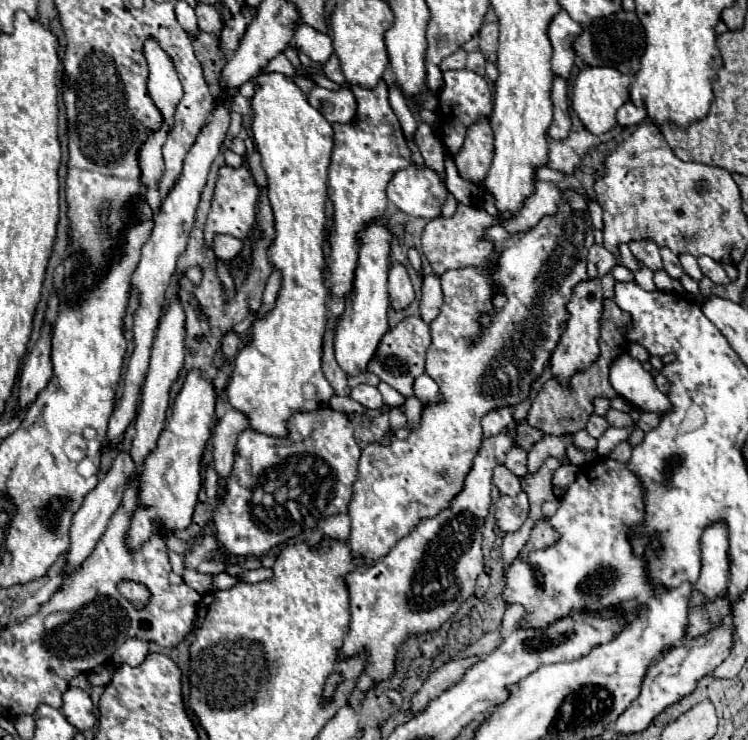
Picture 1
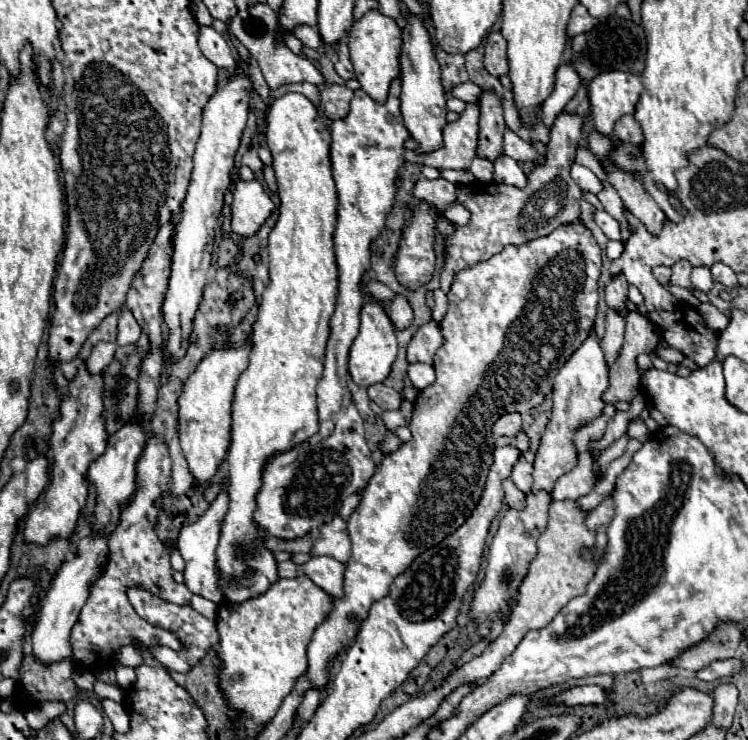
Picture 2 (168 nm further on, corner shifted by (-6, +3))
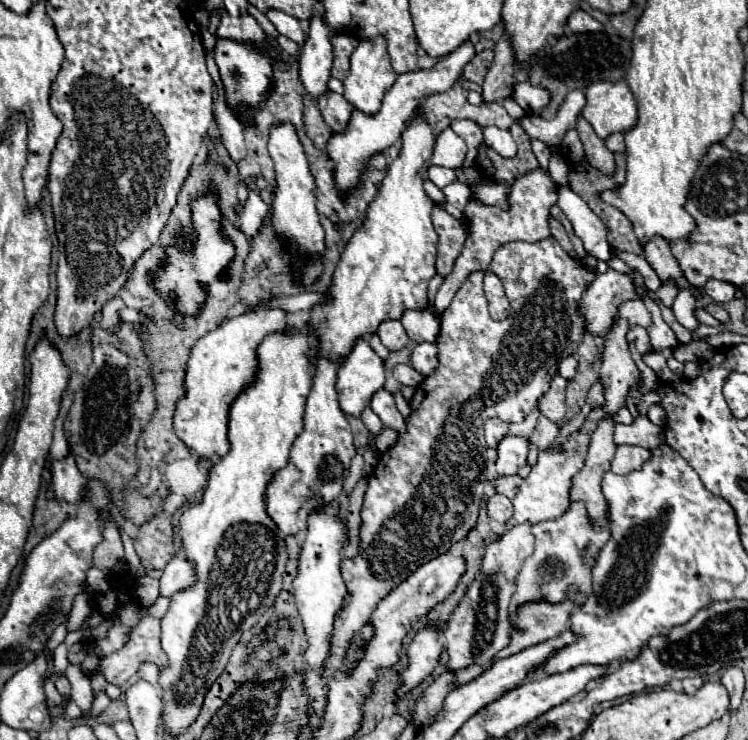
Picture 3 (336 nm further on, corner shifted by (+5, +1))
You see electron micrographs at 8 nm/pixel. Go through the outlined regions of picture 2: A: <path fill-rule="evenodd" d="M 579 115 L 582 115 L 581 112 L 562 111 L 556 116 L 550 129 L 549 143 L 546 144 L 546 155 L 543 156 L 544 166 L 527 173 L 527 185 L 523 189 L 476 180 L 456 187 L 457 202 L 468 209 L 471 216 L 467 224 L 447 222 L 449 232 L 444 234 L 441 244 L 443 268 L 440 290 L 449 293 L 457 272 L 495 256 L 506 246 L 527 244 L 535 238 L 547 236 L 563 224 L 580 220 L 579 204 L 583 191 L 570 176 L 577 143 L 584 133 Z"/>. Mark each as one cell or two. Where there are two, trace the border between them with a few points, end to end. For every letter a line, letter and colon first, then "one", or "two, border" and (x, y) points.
A: one

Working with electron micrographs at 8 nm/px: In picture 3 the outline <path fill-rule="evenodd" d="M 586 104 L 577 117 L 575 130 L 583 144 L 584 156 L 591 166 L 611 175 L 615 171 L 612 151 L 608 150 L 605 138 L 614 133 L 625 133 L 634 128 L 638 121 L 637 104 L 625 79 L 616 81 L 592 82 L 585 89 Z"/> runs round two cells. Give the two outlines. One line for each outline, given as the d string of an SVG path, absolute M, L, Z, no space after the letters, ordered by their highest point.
M625 79L592 82L585 89L585 94L582 116L600 138L628 132L637 124L636 99Z
M582 116L577 117L575 126L579 138L583 144L584 156L588 159L591 166L603 171L604 174L611 175L615 171L615 161L612 151L608 150L605 139L597 136L590 122Z

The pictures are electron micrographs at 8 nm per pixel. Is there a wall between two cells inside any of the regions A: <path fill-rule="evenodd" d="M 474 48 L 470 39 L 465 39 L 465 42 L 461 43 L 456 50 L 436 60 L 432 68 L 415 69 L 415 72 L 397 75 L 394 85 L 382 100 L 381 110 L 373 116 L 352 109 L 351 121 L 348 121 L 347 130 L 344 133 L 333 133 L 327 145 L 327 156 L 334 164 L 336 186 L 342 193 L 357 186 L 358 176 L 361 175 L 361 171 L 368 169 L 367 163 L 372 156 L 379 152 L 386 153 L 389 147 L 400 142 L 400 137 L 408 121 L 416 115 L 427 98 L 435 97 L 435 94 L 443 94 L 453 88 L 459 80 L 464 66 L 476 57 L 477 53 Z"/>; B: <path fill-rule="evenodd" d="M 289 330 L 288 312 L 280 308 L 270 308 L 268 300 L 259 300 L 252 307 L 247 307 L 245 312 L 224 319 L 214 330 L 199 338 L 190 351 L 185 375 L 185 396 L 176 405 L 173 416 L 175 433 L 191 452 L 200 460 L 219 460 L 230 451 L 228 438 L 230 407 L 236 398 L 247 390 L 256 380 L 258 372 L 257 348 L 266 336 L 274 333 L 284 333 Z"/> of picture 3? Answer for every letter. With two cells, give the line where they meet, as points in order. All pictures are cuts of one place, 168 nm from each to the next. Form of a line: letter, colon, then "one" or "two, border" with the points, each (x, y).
A: one
B: one

